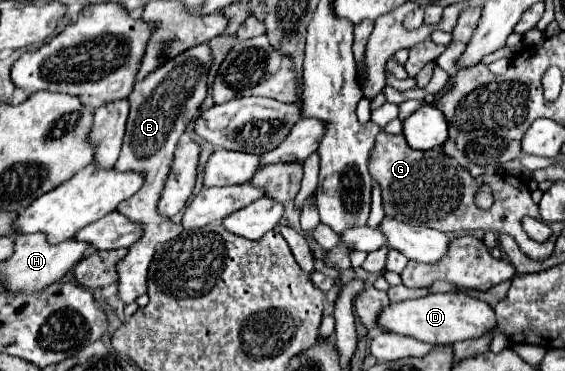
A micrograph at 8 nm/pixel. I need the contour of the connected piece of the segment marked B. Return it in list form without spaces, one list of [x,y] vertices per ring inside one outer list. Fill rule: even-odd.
[[[206,43],[192,47],[192,49],[184,51],[182,55],[178,55],[176,59],[168,61],[164,67],[150,73],[144,81],[136,83],[134,91],[128,97],[130,115],[128,115],[128,123],[126,123],[122,151],[120,151],[120,157],[114,165],[114,169],[142,173],[146,177],[146,181],[144,181],[142,189],[138,189],[138,193],[134,193],[134,197],[128,197],[116,209],[120,213],[124,213],[130,221],[140,223],[144,227],[142,237],[128,249],[128,255],[122,261],[118,261],[118,265],[116,265],[118,297],[126,305],[134,303],[136,297],[146,293],[148,265],[154,257],[156,247],[160,243],[166,243],[166,241],[178,237],[178,233],[183,231],[182,225],[174,225],[168,217],[160,217],[156,211],[156,205],[162,195],[166,175],[170,171],[172,155],[178,145],[178,137],[182,137],[184,129],[196,117],[200,103],[206,97],[206,89],[208,89],[206,77],[208,77],[210,63],[212,63],[212,57],[210,57],[210,47]]]

